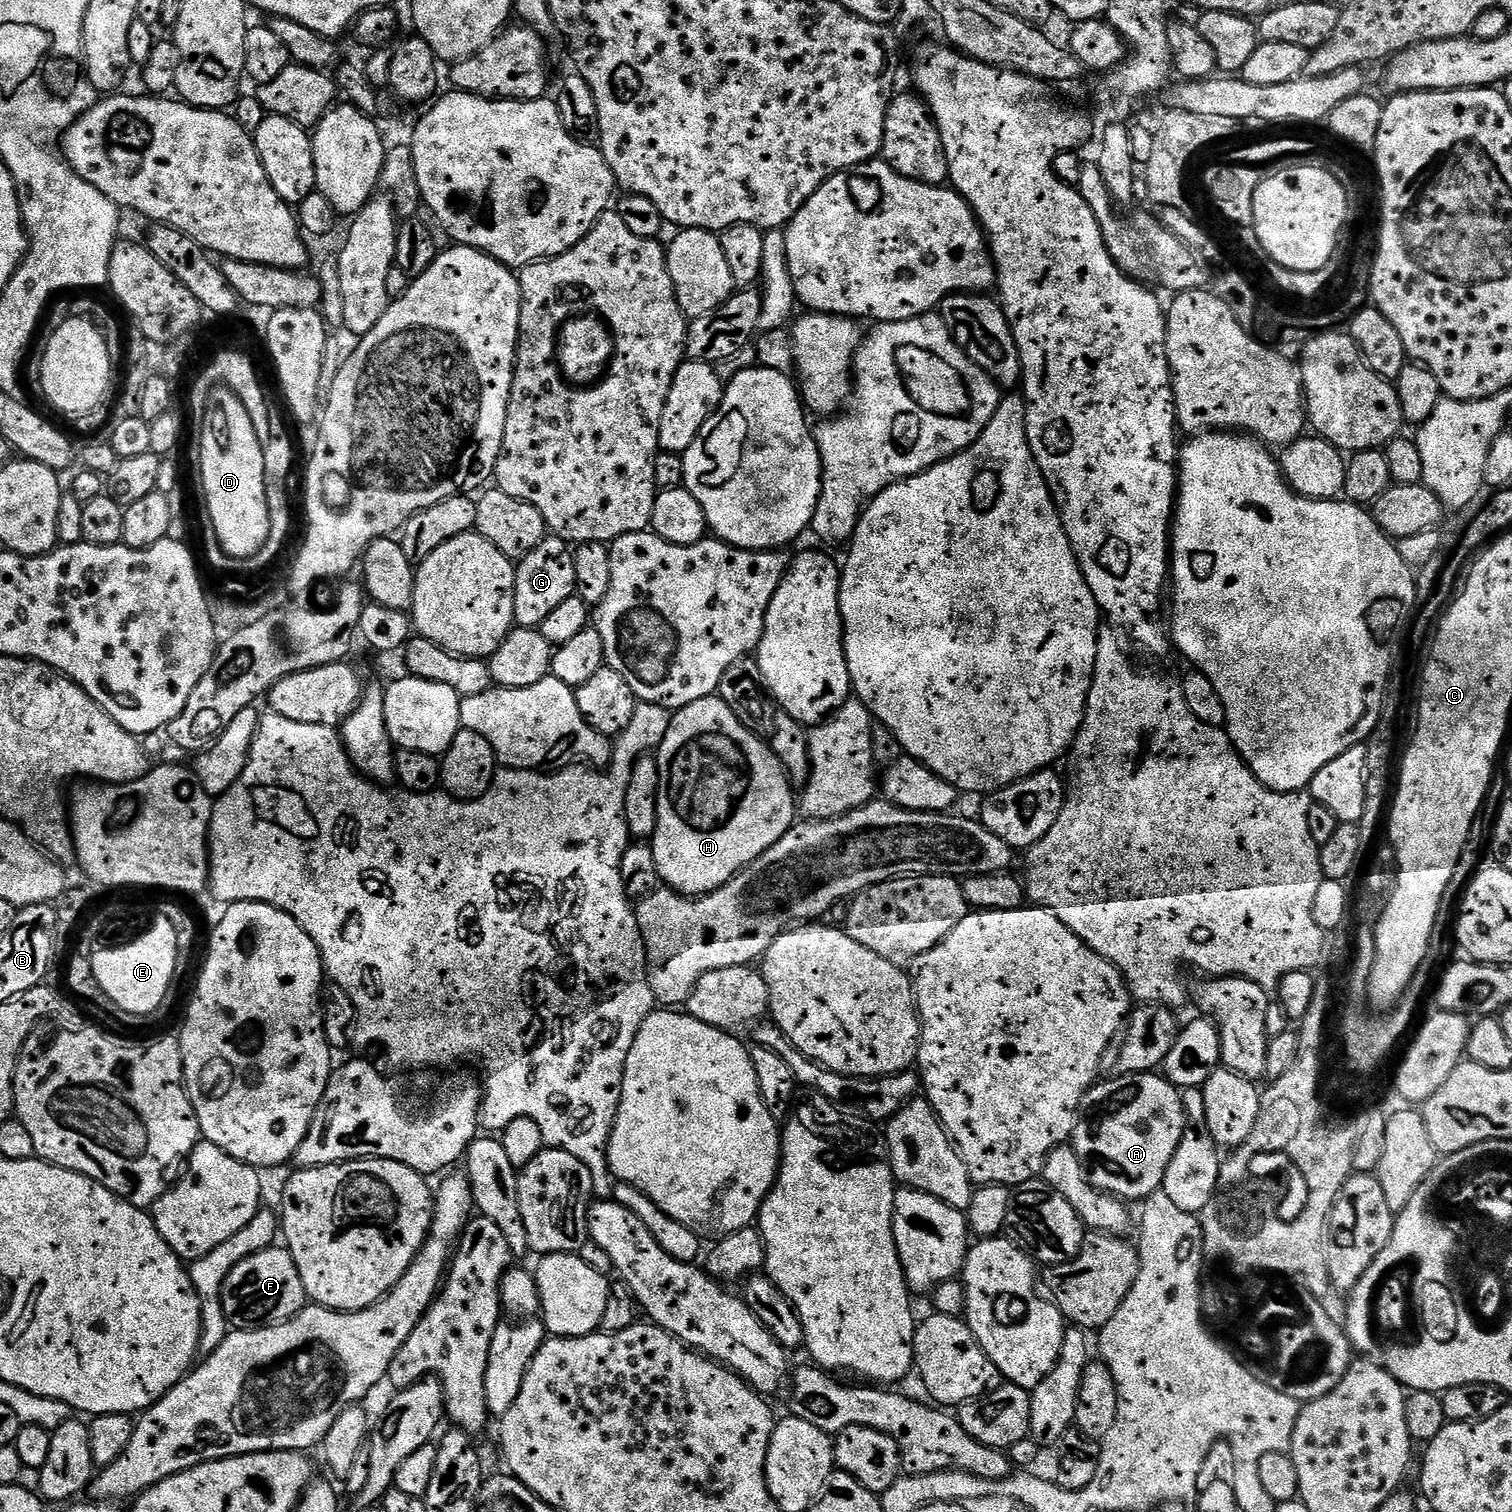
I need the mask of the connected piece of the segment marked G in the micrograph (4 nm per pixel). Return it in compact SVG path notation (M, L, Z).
M549 534L544 537L530 554L526 554L516 564L516 585L514 586L514 614L516 624L522 628L539 629L541 622L557 606L562 606L566 598L573 596L576 590L574 582L574 548L562 537Z

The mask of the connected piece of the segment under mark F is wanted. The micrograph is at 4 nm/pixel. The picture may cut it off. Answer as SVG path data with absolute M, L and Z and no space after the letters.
M273 1246L238 1262L222 1288L222 1306L233 1329L241 1332L269 1328L292 1320L309 1303L302 1274L287 1247Z

